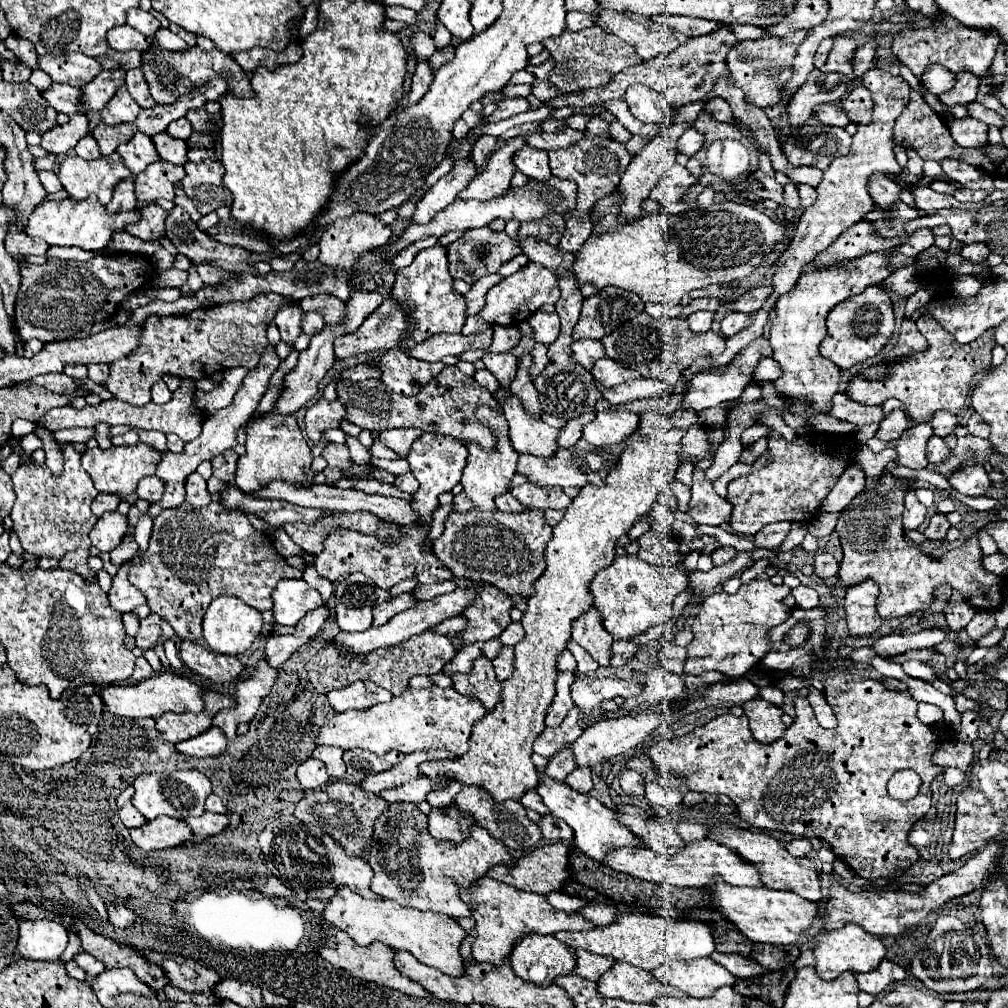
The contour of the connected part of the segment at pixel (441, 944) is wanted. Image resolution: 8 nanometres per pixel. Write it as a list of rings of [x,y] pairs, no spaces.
[[[341,886],[337,888],[335,896],[325,902],[323,918],[335,928],[347,932],[359,946],[369,946],[373,940],[379,940],[391,948],[409,950],[419,962],[425,962],[427,966],[433,966],[443,974],[463,974],[463,958],[459,954],[459,946],[465,938],[465,930],[459,926],[457,920],[445,914],[403,908],[397,902],[389,900],[367,900],[351,892],[351,888]]]

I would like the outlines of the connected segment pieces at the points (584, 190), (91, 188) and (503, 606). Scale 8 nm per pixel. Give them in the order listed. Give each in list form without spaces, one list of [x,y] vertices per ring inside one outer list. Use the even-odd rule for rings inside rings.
[[[585,132],[583,140],[579,140],[577,144],[565,148],[565,150],[553,150],[549,152],[549,166],[553,176],[563,178],[563,180],[573,180],[577,184],[577,204],[573,208],[573,212],[565,214],[565,220],[581,220],[583,216],[589,216],[589,212],[593,210],[595,202],[601,200],[603,196],[611,194],[613,190],[617,190],[619,180],[625,172],[625,168],[629,166],[631,156],[629,152],[623,148],[621,142],[615,142],[613,138],[597,138]]]
[[[117,152],[91,162],[79,156],[65,158],[59,164],[59,180],[71,200],[85,200],[95,194],[101,204],[109,204],[113,188],[125,180],[125,176],[131,178],[133,174],[125,168]]]
[[[487,586],[485,592],[481,592],[475,602],[463,612],[469,624],[459,636],[465,640],[465,644],[499,636],[511,624],[511,608],[513,602],[509,600],[509,594],[505,594],[497,586]]]

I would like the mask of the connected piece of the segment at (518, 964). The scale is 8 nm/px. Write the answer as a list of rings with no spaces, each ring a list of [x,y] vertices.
[[[541,934],[525,936],[511,952],[515,974],[538,986],[549,986],[555,976],[573,972],[573,962],[575,950],[571,954],[569,946]]]

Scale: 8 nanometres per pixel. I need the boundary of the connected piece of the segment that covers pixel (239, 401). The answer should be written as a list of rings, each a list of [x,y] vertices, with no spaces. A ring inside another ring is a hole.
[[[269,346],[269,348],[263,352],[263,356],[261,356],[259,366],[257,366],[255,370],[249,370],[249,374],[245,376],[243,386],[239,388],[239,392],[237,392],[235,398],[233,398],[233,404],[227,406],[227,408],[223,408],[223,410],[215,410],[215,412],[205,420],[201,436],[195,438],[193,442],[187,442],[185,448],[183,448],[183,452],[179,452],[179,454],[169,452],[169,450],[163,452],[163,460],[161,460],[161,464],[157,466],[157,472],[155,472],[155,474],[157,474],[161,480],[165,480],[167,488],[165,488],[165,494],[163,494],[161,502],[151,504],[151,508],[147,510],[147,514],[149,514],[151,518],[155,518],[155,516],[157,516],[161,510],[165,510],[165,508],[175,508],[175,506],[181,506],[181,504],[185,502],[185,476],[191,476],[201,462],[213,460],[217,454],[221,454],[221,452],[237,446],[237,432],[239,432],[239,428],[243,428],[243,426],[247,424],[247,420],[251,418],[251,414],[257,410],[259,400],[263,398],[263,394],[265,394],[265,390],[267,390],[269,378],[271,378],[273,372],[279,368],[279,364],[281,364],[281,360],[277,358],[275,348]]]

